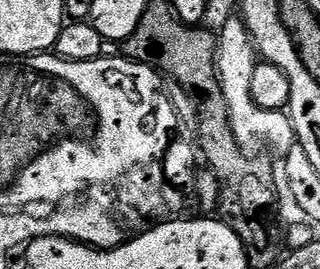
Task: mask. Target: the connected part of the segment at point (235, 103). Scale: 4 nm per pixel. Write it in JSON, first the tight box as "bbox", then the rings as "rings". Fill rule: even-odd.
{"bbox":[216,18,297,157],"rings":[[[243,18],[230,19],[219,31],[216,41],[216,68],[222,93],[226,97],[226,109],[230,113],[230,129],[234,129],[234,137],[247,155],[256,157],[267,153],[272,157],[285,157],[297,146],[296,130],[292,128],[292,120],[284,111],[262,109],[254,101],[250,93],[250,81],[254,77],[257,62],[256,44]]]}

